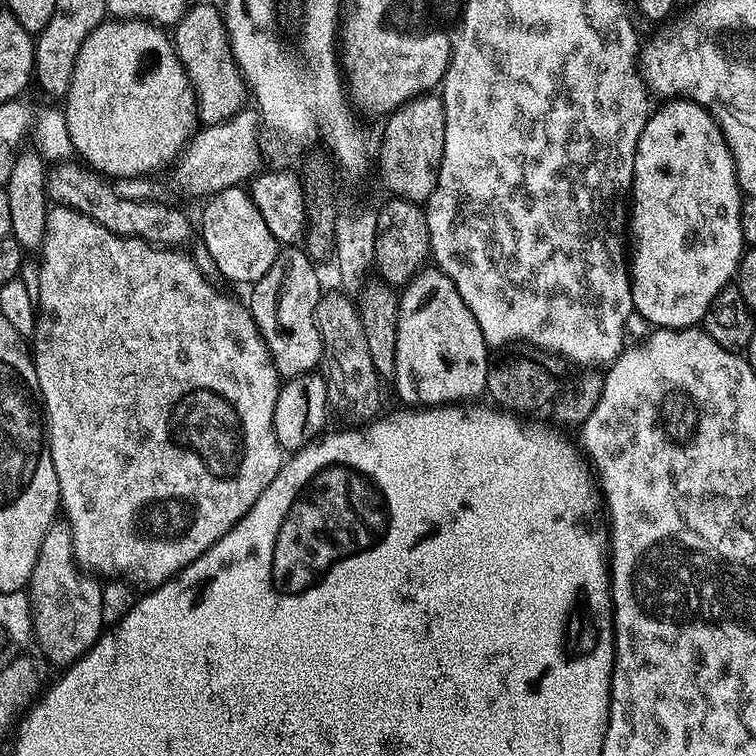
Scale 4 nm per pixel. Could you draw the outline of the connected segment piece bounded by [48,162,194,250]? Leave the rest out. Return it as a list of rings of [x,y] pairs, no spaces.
[[[60,162],[49,171],[48,195],[57,205],[86,214],[86,218],[98,222],[98,226],[106,226],[106,230],[114,234],[132,236],[161,248],[179,249],[184,246],[180,244],[194,236],[193,221],[192,224],[188,221],[188,216],[182,209],[167,208],[167,203],[159,200],[118,198],[111,183],[80,162]]]

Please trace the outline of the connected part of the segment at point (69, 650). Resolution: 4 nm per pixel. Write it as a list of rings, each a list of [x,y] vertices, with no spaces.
[[[54,522],[46,530],[46,538],[42,538],[42,550],[38,550],[30,581],[34,640],[38,646],[40,643],[39,651],[49,665],[67,666],[80,660],[105,631],[102,584],[95,579],[99,580],[78,563],[72,528],[66,522]]]

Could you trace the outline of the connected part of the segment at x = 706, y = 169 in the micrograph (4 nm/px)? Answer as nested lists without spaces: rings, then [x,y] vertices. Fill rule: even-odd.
[[[668,98],[660,109],[653,111],[648,117],[646,126],[638,138],[638,150],[634,158],[634,178],[630,193],[630,279],[632,281],[632,307],[635,315],[649,320],[656,328],[690,328],[699,325],[704,319],[706,310],[710,310],[710,302],[718,298],[724,288],[733,283],[740,258],[746,251],[742,238],[742,222],[740,221],[740,201],[742,189],[736,177],[736,163],[732,157],[730,146],[720,129],[715,116],[710,115],[701,104],[687,98]]]

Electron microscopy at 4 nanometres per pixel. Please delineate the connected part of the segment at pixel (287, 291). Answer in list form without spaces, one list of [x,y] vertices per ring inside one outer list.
[[[300,246],[281,247],[280,253],[274,258],[274,266],[262,274],[258,283],[251,285],[252,304],[250,311],[262,338],[268,347],[270,358],[282,378],[301,376],[307,372],[315,372],[321,367],[324,359],[324,347],[322,338],[318,334],[316,325],[316,307],[322,295],[320,288],[320,276],[316,273],[317,265],[304,252]]]

